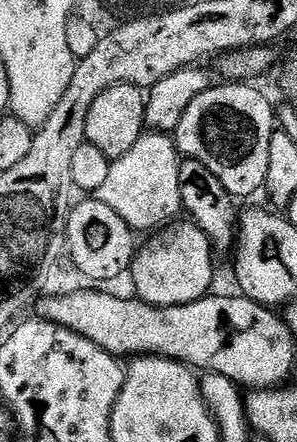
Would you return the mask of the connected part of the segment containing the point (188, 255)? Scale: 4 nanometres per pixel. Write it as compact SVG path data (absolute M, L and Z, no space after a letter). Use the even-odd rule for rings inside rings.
M194 223L178 224L163 228L159 237L152 238L143 249L141 246L128 270L128 277L134 280L134 289L138 292L135 294L147 305L183 305L199 301L211 292L216 253L210 239Z

